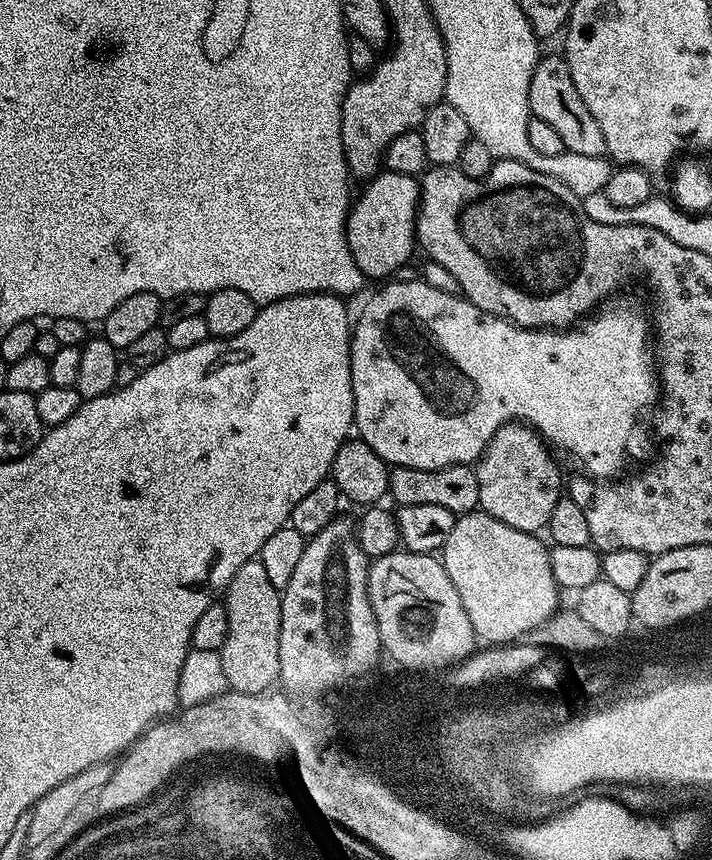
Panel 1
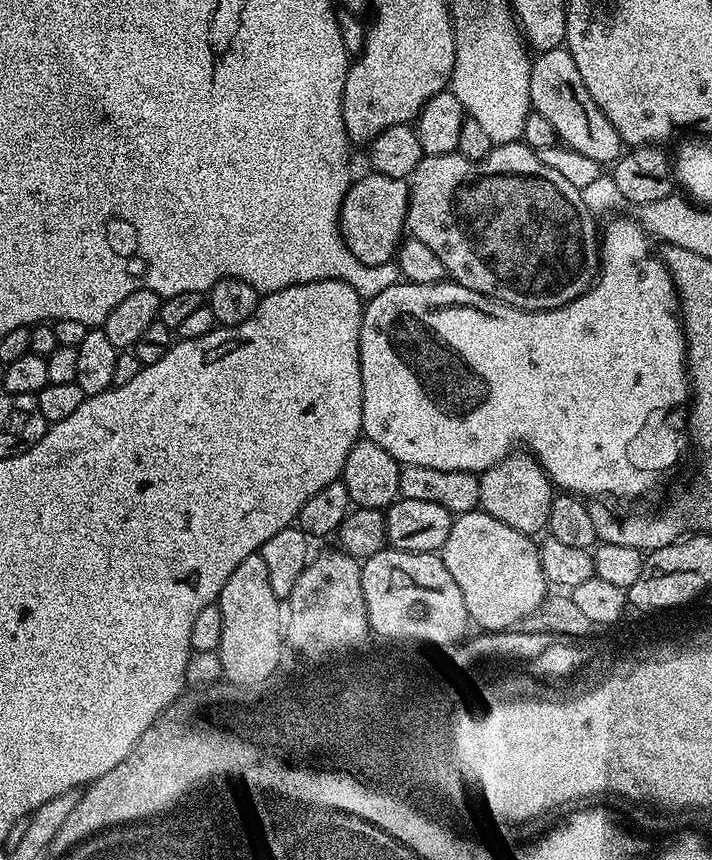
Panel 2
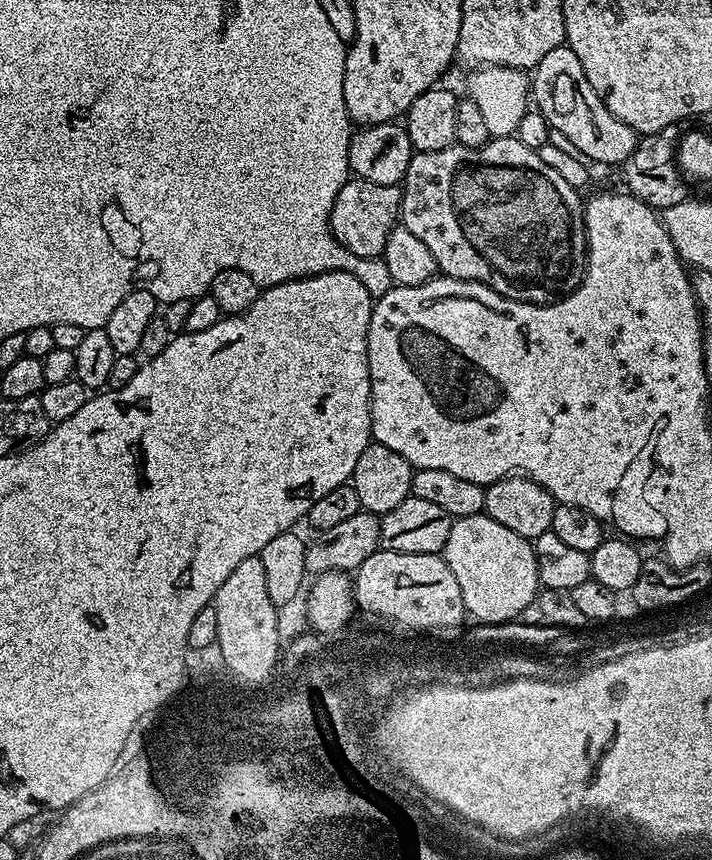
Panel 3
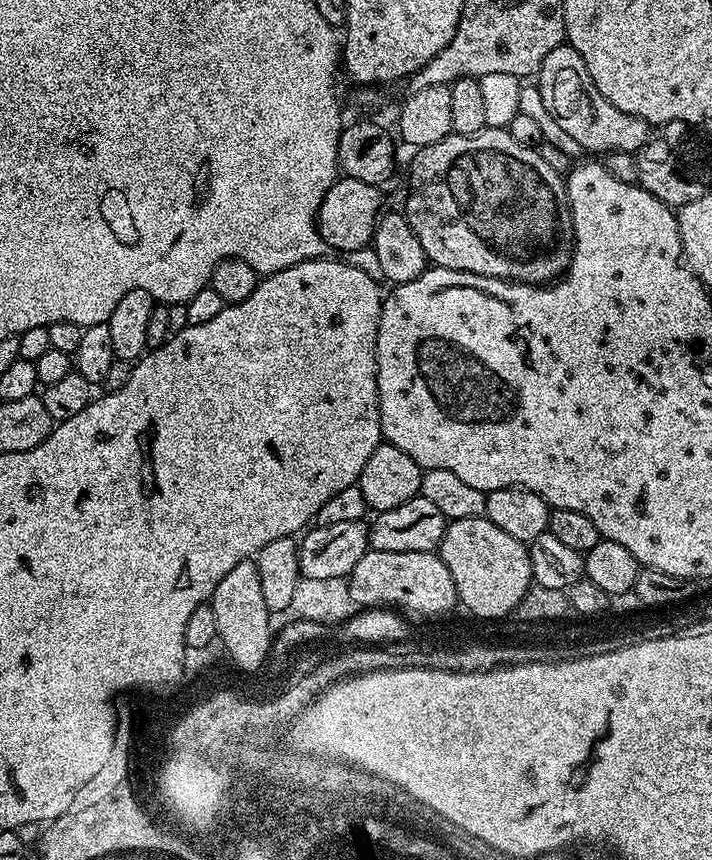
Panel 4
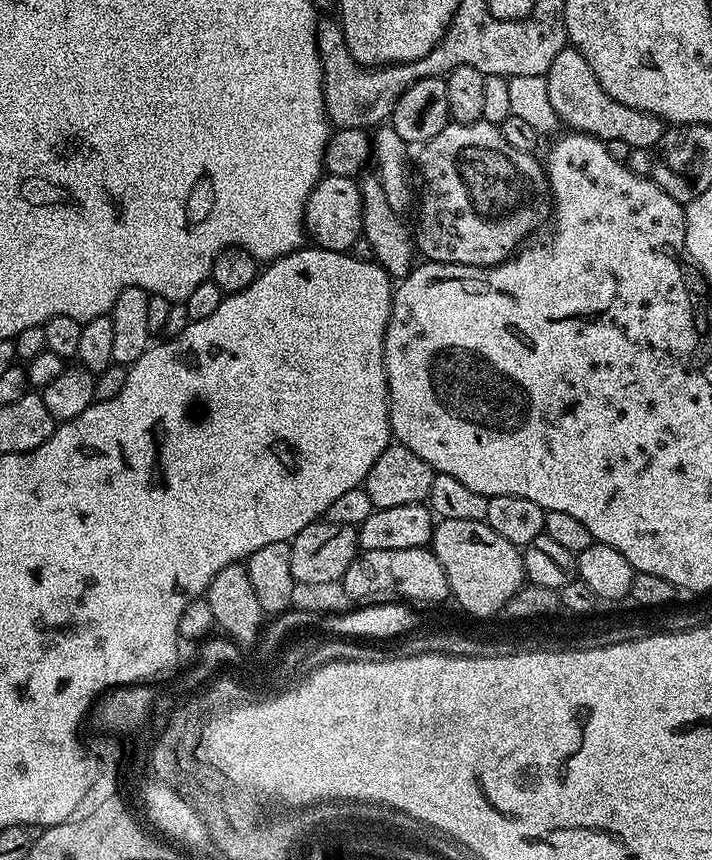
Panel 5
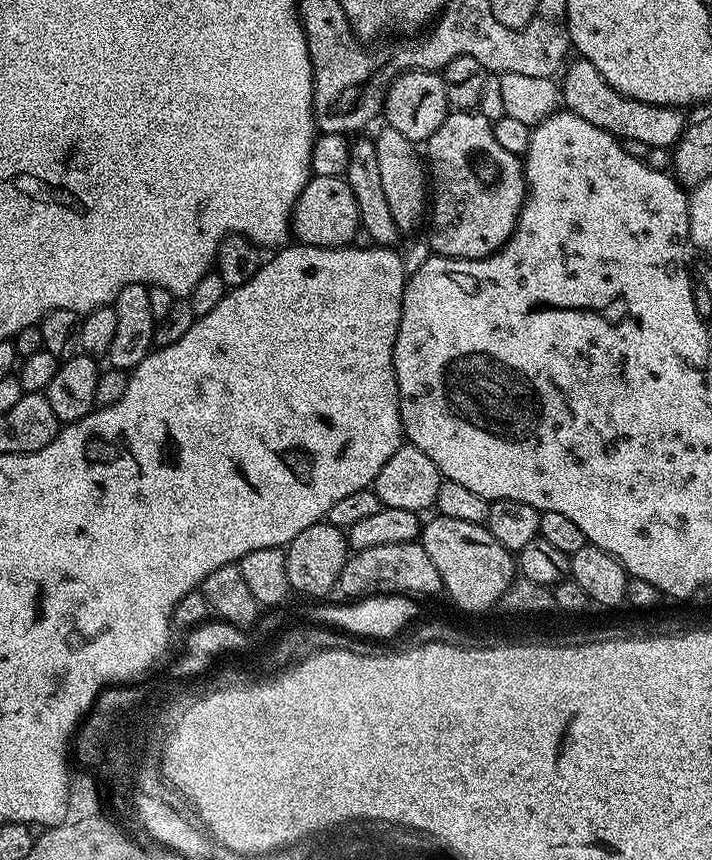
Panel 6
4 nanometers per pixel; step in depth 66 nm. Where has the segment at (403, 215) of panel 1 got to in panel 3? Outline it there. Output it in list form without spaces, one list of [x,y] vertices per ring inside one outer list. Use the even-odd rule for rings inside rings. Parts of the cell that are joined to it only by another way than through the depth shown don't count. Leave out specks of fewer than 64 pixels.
[[[349,178],[342,186],[342,190],[338,190],[338,198],[334,198],[334,206],[330,210],[330,230],[334,238],[338,238],[340,247],[361,258],[379,257],[383,253],[392,228],[395,228],[400,219],[400,193],[401,189],[394,184],[378,186],[378,182]]]

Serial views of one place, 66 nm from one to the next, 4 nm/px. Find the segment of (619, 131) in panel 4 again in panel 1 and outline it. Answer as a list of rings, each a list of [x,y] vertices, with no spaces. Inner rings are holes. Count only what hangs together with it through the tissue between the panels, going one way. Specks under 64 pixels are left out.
[[[545,55],[537,60],[536,69],[530,78],[530,98],[528,99],[529,113],[535,119],[549,123],[557,134],[562,137],[565,149],[574,154],[590,154],[591,156],[604,156],[608,151],[606,138],[602,126],[594,118],[578,94],[578,86],[571,77],[570,66],[563,55]]]

